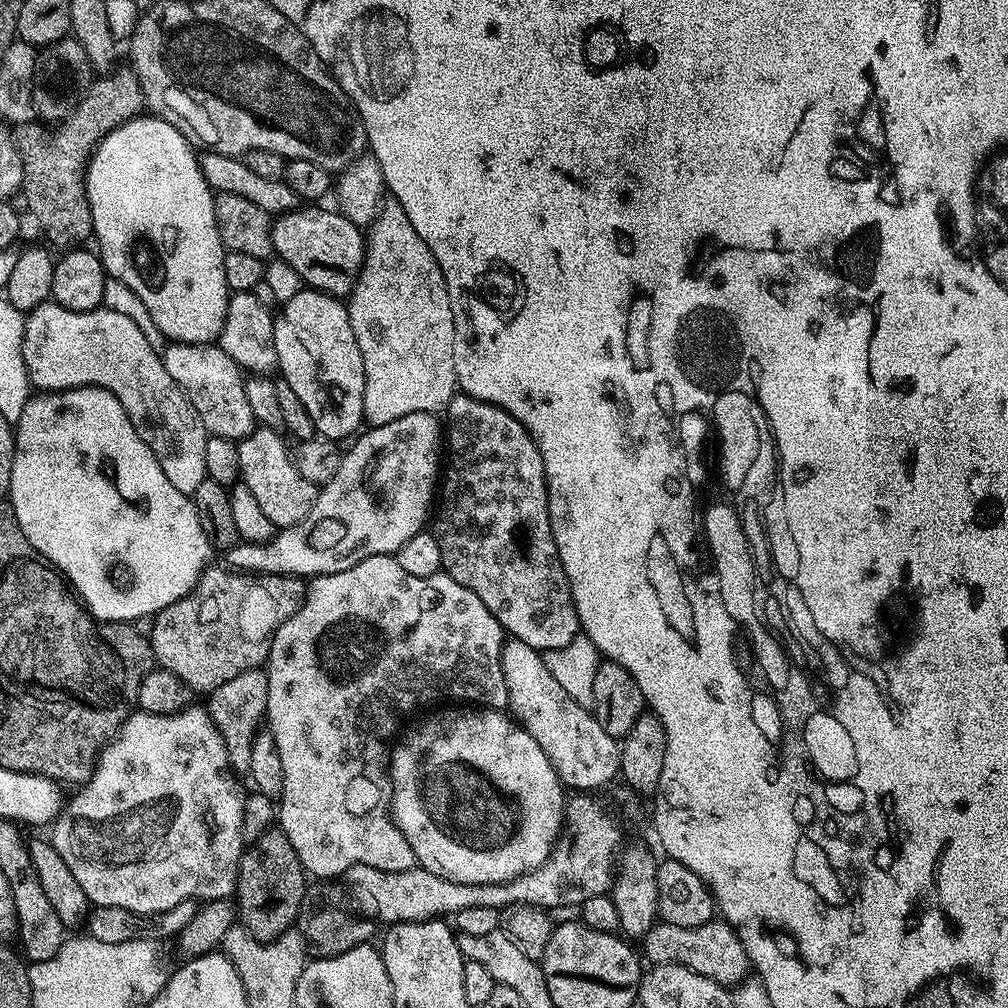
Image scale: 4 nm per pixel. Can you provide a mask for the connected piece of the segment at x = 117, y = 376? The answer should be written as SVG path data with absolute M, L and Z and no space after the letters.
M55 302L40 304L27 313L22 358L29 385L41 393L65 392L71 388L110 390L110 394L122 402L122 410L126 410L142 442L146 442L154 458L158 458L158 466L162 466L162 474L170 478L170 486L174 486L174 490L182 490L182 494L187 496L202 486L206 478L206 442L210 433L205 430L202 418L198 418L198 410L194 410L184 391L177 386L174 378L170 378L170 374L166 374L163 355L146 342L146 334L142 334L142 330L138 330L136 323L130 322L126 314L118 314L103 306L92 312L75 312Z

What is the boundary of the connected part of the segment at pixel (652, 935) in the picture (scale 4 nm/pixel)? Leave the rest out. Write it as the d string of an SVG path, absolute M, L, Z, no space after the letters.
M713 918L702 926L674 926L658 922L644 937L643 955L648 955L647 963L681 964L683 968L694 970L694 974L702 974L714 982L725 986L736 986L749 975L750 965L746 946L742 944L736 933L723 918Z

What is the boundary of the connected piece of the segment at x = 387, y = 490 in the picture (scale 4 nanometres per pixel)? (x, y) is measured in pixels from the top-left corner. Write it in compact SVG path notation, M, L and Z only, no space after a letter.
M419 412L406 414L406 418L394 418L394 422L386 422L386 426L361 431L351 441L352 449L341 455L338 474L317 491L310 514L292 528L279 529L263 544L237 544L227 553L232 563L229 565L244 574L311 578L346 570L371 556L393 555L403 544L410 542L414 534L425 531L427 524L424 523L430 520L434 493L438 488L436 451L442 448L442 424L436 420L439 419L431 412Z

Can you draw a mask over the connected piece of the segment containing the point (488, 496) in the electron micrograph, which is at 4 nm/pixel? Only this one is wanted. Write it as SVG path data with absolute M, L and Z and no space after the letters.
M457 394L446 409L446 452L448 448L448 465L442 468L442 483L438 488L438 507L434 512L434 535L438 542L438 550L442 554L440 563L443 575L454 578L454 582L462 582L466 590L474 590L486 610L494 614L496 621L503 626L505 633L511 639L521 640L526 645L537 649L547 650L552 648L564 648L571 643L576 636L581 635L578 610L574 606L574 598L570 590L570 582L566 578L566 570L562 570L562 562L558 558L558 550L554 542L554 534L550 526L550 510L548 509L548 483L546 482L546 470L542 462L542 454L538 446L532 441L532 436L525 428L515 420L509 412L502 410L497 404L491 404L485 400L479 400L473 396Z

